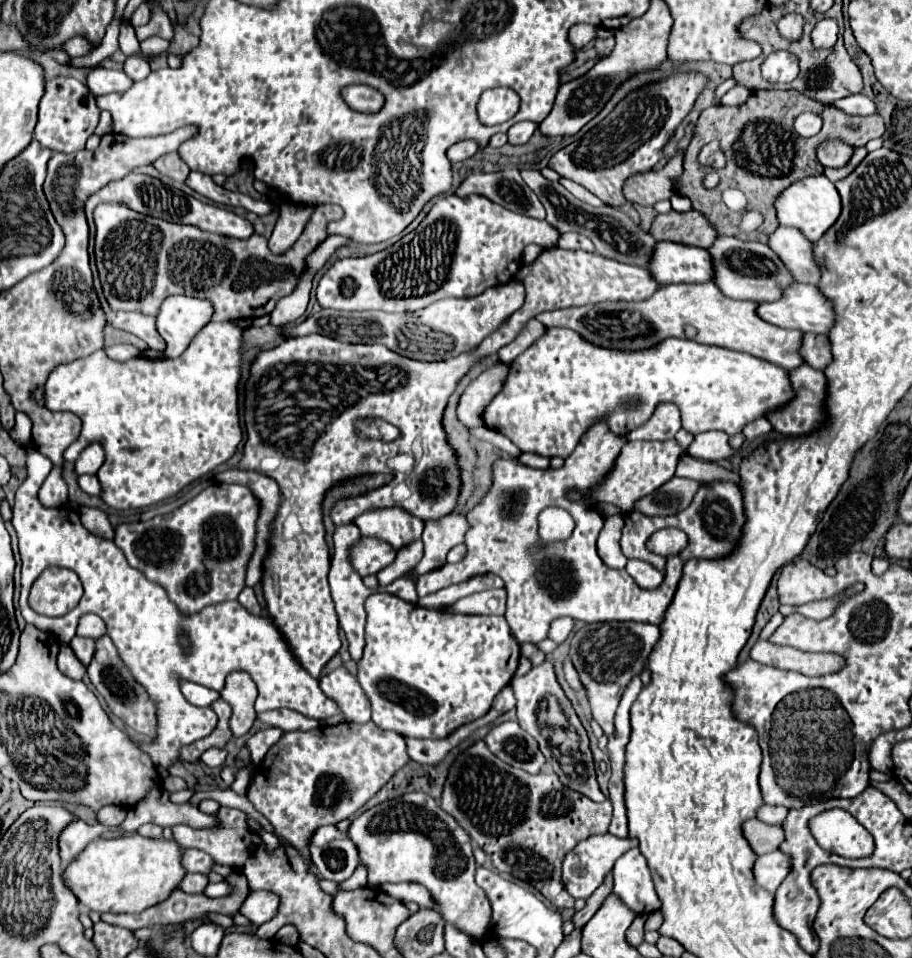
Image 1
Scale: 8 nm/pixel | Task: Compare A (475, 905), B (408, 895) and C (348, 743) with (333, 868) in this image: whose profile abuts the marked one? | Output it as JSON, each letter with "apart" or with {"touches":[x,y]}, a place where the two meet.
{"A":{"touches":[355,844]},"B":"apart","C":{"touches":[314,833]}}

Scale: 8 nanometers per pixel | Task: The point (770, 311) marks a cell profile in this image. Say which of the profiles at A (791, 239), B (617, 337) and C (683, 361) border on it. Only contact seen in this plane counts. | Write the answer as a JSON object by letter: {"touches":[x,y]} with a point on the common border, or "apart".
{"A":{"touches":[805,283]},"B":{"touches":[773,323]},"C":"apart"}

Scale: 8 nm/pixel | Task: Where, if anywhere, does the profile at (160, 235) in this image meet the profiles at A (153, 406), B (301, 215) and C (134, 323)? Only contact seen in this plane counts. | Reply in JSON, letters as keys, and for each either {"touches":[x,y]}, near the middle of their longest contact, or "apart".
{"A":{"touches":[220,320]},"B":{"touches":[294,242]},"C":{"touches":[131,311]}}

